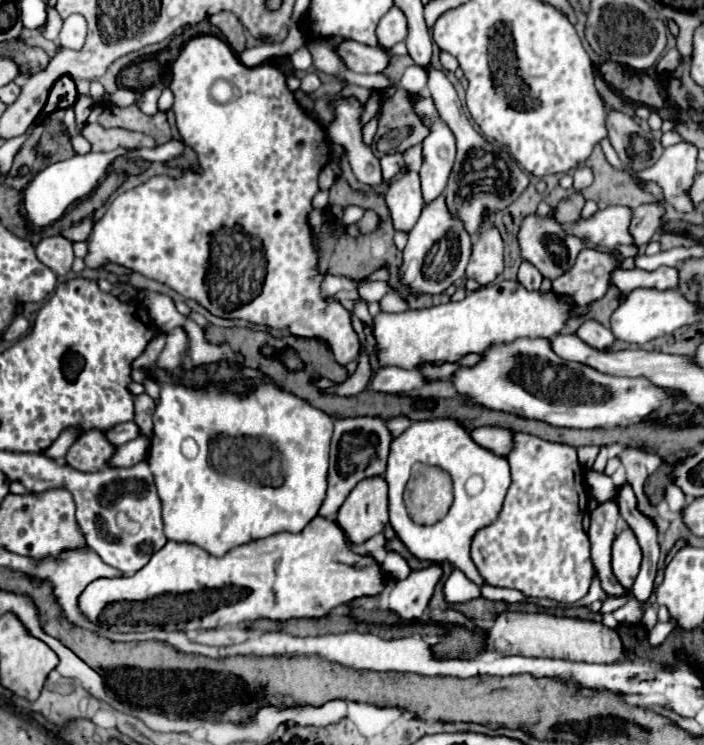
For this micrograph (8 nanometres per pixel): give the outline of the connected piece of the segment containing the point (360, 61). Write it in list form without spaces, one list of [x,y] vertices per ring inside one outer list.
[[[347,40],[339,46],[337,54],[345,62],[345,66],[359,74],[383,74],[391,64],[387,52],[379,48],[369,48],[365,44],[357,44],[355,40]]]

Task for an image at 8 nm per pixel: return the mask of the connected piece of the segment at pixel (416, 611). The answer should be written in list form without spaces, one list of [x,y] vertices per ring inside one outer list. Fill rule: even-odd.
[[[431,564],[421,570],[413,570],[405,580],[395,582],[389,608],[405,620],[419,620],[427,610],[437,582],[443,578],[441,564]]]

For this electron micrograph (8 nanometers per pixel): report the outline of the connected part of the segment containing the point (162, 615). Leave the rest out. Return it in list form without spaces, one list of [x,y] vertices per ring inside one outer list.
[[[317,516],[299,534],[277,532],[267,538],[259,538],[229,550],[225,556],[209,556],[195,544],[167,542],[161,552],[155,552],[145,568],[135,576],[95,580],[81,594],[81,612],[105,628],[115,632],[141,632],[151,628],[163,630],[207,630],[245,620],[289,620],[289,618],[323,618],[337,606],[349,604],[361,596],[379,596],[385,588],[385,576],[379,562],[373,556],[353,552],[345,532],[331,520]]]

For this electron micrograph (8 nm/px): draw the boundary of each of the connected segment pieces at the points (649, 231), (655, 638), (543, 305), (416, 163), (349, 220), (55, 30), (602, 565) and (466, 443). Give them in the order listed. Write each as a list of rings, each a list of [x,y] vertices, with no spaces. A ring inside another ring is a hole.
[[[663,202],[641,204],[639,208],[633,210],[631,232],[633,232],[633,238],[635,238],[635,246],[647,246],[649,244],[651,236],[661,226],[663,214],[665,214],[665,204]]]
[[[669,618],[667,622],[657,622],[657,626],[649,632],[649,642],[651,646],[659,646],[677,626],[677,620],[675,618]]]
[[[515,280],[483,286],[469,292],[461,302],[447,302],[425,310],[407,310],[401,314],[381,312],[373,318],[377,354],[381,366],[401,366],[407,370],[419,364],[455,362],[469,352],[485,352],[497,344],[511,344],[517,338],[551,338],[557,336],[573,316],[575,302],[553,290],[527,290]]]
[[[409,148],[403,156],[405,156],[407,168],[413,168],[415,172],[419,172],[419,168],[421,168],[421,148]]]
[[[347,206],[345,208],[345,214],[343,214],[343,226],[351,226],[351,224],[357,224],[361,218],[363,218],[365,210],[363,208],[357,208],[357,206]]]
[[[50,8],[50,11],[47,11],[47,13],[47,24],[41,29],[42,34],[49,36],[49,38],[57,38],[63,25],[63,19],[55,8]]]
[[[607,500],[599,504],[599,508],[591,514],[591,526],[589,526],[589,540],[591,540],[591,560],[597,572],[597,578],[601,580],[601,588],[609,596],[621,596],[627,590],[617,582],[611,570],[611,544],[617,536],[621,524],[619,506],[615,500]]]
[[[449,418],[423,420],[423,422],[413,422],[401,436],[397,436],[393,440],[385,480],[389,484],[389,518],[391,518],[389,522],[395,530],[395,534],[401,538],[401,542],[409,548],[409,552],[413,556],[417,556],[419,560],[431,560],[431,562],[451,562],[453,566],[463,570],[465,576],[469,580],[473,580],[481,588],[481,594],[489,600],[512,604],[525,599],[521,592],[513,592],[507,588],[493,588],[493,586],[485,584],[469,556],[473,536],[497,520],[503,500],[505,500],[505,494],[509,490],[511,468],[509,468],[509,462],[505,456],[497,456],[491,450],[479,446],[471,438],[471,432],[467,428],[463,428],[457,420],[449,420]],[[415,462],[437,464],[453,476],[455,502],[449,508],[449,516],[445,516],[444,520],[438,521],[429,528],[421,528],[419,524],[414,523],[409,518],[405,504],[403,504],[402,495],[410,478],[411,467]],[[469,476],[481,476],[481,480],[483,480],[483,490],[475,496],[469,496],[465,492],[465,482],[469,480]]]

